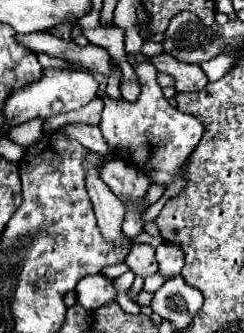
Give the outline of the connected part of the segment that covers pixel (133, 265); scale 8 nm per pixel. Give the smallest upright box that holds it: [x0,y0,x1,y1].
[126,244,158,276]

